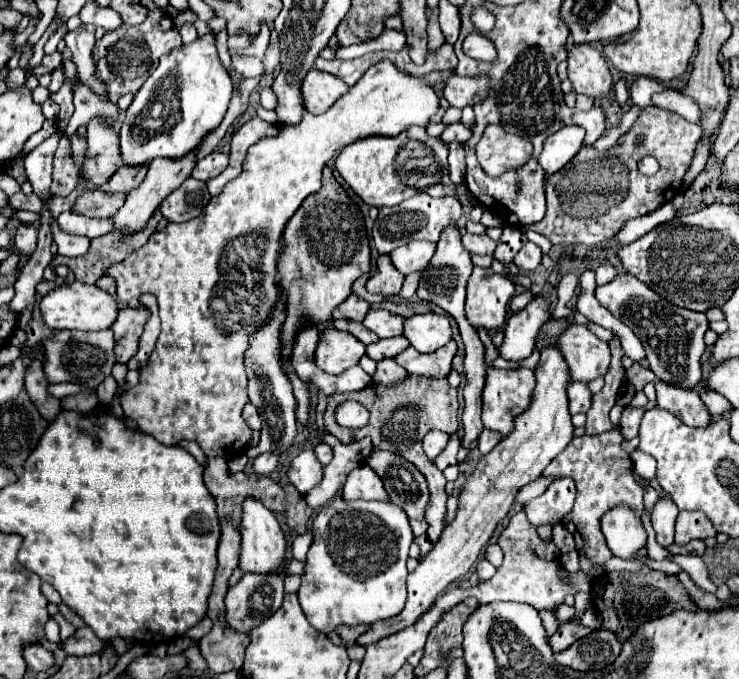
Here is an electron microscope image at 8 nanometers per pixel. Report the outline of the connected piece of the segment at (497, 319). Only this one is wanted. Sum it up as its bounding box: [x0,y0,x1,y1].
[467,268,513,332]

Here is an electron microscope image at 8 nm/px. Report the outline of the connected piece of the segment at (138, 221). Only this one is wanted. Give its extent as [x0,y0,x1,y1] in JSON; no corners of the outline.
[113,152,195,234]

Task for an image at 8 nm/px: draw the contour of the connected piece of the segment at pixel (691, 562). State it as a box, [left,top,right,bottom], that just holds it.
[669,555,717,594]

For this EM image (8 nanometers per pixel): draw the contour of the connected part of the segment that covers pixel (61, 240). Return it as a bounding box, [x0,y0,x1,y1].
[53,220,89,256]

